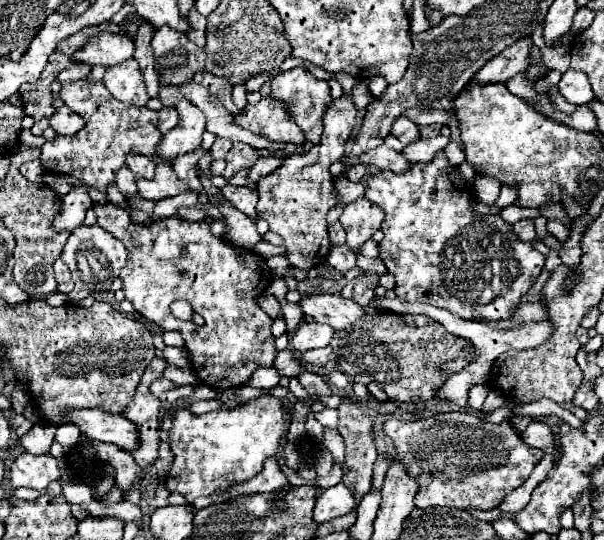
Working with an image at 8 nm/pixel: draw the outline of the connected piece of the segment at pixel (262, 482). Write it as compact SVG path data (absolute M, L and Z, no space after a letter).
M268 460L268 464L264 464L264 468L258 476L227 491L226 500L234 500L242 494L270 494L282 486L288 486L288 478L282 474L276 460Z

